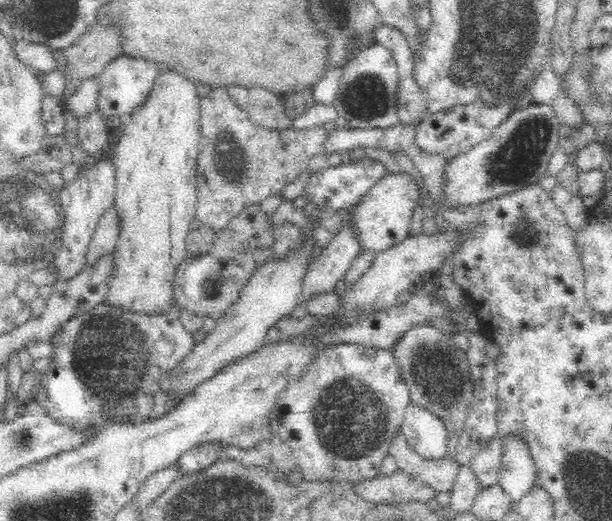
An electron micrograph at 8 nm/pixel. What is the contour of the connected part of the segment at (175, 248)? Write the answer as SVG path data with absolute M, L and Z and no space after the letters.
M164 70L164 75L155 80L155 85L151 95L147 97L145 105L135 109L135 112L123 121L123 137L119 139L119 143L111 148L113 151L113 164L115 165L115 195L112 202L112 208L115 210L118 222L116 228L118 234L116 237L115 247L112 249L111 255L111 271L104 285L106 292L104 293L104 305L109 310L121 310L125 313L132 313L137 317L159 317L161 313L169 313L173 309L173 305L177 305L174 296L174 275L178 269L178 265L186 258L189 258L186 252L186 235L189 231L189 224L196 215L196 202L198 197L196 168L199 153L199 141L201 133L199 128L199 104L198 99L201 97L196 93L199 87L194 81L177 74L176 72Z

